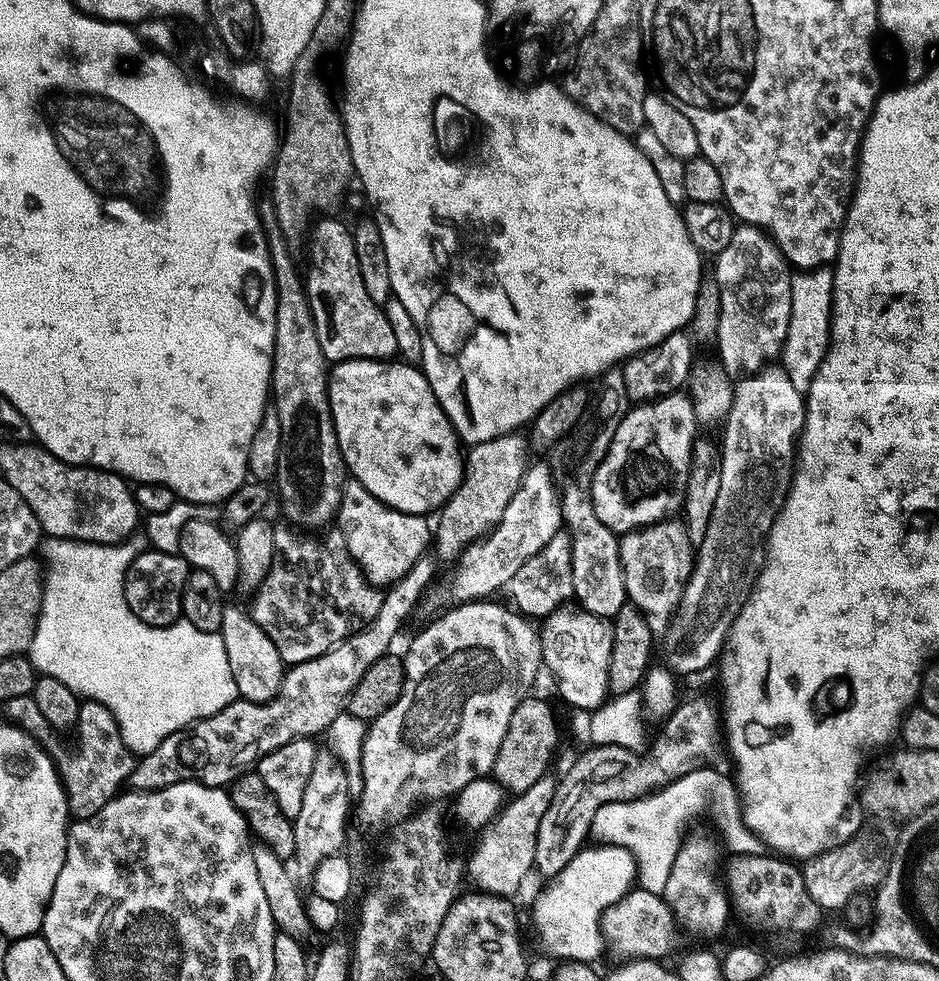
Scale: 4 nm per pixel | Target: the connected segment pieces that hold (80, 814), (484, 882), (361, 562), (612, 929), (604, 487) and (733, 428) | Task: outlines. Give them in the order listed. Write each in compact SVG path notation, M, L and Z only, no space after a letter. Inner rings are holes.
M32 695L22 698L10 698L2 706L2 712L14 724L19 724L28 735L40 743L41 748L52 757L56 773L60 776L60 785L68 796L69 817L78 820L88 820L106 802L110 802L125 787L131 777L137 757L122 742L120 727L116 719L102 706L93 700L84 700L80 705L80 717L74 729L76 749L71 752L63 744L61 737L49 726L46 718L42 718L42 710L34 702ZM60 739L60 740L59 740ZM121 787L121 788L120 788Z
M549 777L540 779L528 790L511 797L492 821L479 831L478 847L468 864L466 862L467 875L469 872L477 889L505 898L514 896L529 870L531 872L533 869L540 819L553 800L555 785L555 781Z
M351 478L345 479L340 508L334 520L337 525L340 523L340 532L344 535L343 547L347 548L352 555L352 560L360 567L365 578L377 586L396 584L398 578L402 578L402 574L406 574L406 570L410 570L410 566L414 566L414 562L418 562L418 558L425 555L430 548L430 524L429 521L427 524L424 516L406 514L386 506L378 498L374 498L374 494L366 490L366 486L362 486L357 480Z
M638 887L629 889L622 898L612 903L600 916L600 934L605 957L608 956L614 964L621 964L634 959L661 959L670 948L676 931L676 923L672 912L663 897Z
M683 391L629 407L618 430L614 430L614 438L592 479L592 505L594 514L598 514L598 522L614 533L623 534L644 528L647 524L656 524L669 517L678 504L683 505L692 465L692 446L697 439L696 428L698 421L692 409L692 399Z
M764 366L740 379L735 381L728 419L723 421L722 424L722 428L724 428L724 440L722 439L722 443L720 444L720 473L722 474L722 482L719 483L718 496L714 498L713 509L710 511L707 535L699 541L698 551L694 556L692 573L688 576L687 584L684 585L684 593L680 599L680 605L676 608L676 612L673 613L672 620L669 621L668 629L662 633L665 660L663 660L663 663L673 673L679 674L681 677L683 677L682 675L688 676L691 672L700 672L703 668L710 667L711 664L713 667L717 663L724 646L724 638L728 634L728 627L736 621L736 615L739 614L740 607L744 605L744 601L748 599L748 593L752 591L754 573L757 571L758 566L763 565L766 555L764 547L768 539L768 531L770 531L773 522L776 520L776 516L780 513L780 508L784 505L784 498L788 494L788 486L794 479L794 461L798 455L797 448L800 431L804 428L805 393L794 390L794 382L790 382L790 378L785 374L783 367L780 366Z

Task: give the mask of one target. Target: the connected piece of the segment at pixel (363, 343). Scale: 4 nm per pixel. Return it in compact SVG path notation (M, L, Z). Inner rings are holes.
M319 219L310 234L312 240L312 265L306 275L308 301L314 314L314 326L318 334L318 346L329 362L341 360L386 360L397 355L398 342L394 339L394 329L386 318L383 307L372 297L369 281L365 280L362 269L358 267L358 250L354 250L354 238L349 225L340 220Z

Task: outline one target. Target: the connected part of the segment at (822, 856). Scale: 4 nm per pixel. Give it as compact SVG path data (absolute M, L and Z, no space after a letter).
M857 834L834 849L819 852L803 865L802 871L806 890L821 909L840 907L843 909L849 903L847 902L849 896L859 888L872 890L882 882L887 872L887 864L888 857L884 852L880 853L879 842L863 834Z

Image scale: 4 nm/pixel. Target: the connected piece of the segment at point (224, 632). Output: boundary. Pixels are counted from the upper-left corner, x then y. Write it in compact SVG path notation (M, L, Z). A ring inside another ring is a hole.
M232 606L225 607L219 633L226 646L226 658L230 658L230 674L234 674L237 697L255 704L264 704L275 698L280 693L286 665L274 642L266 638L264 631L252 621L251 615Z

